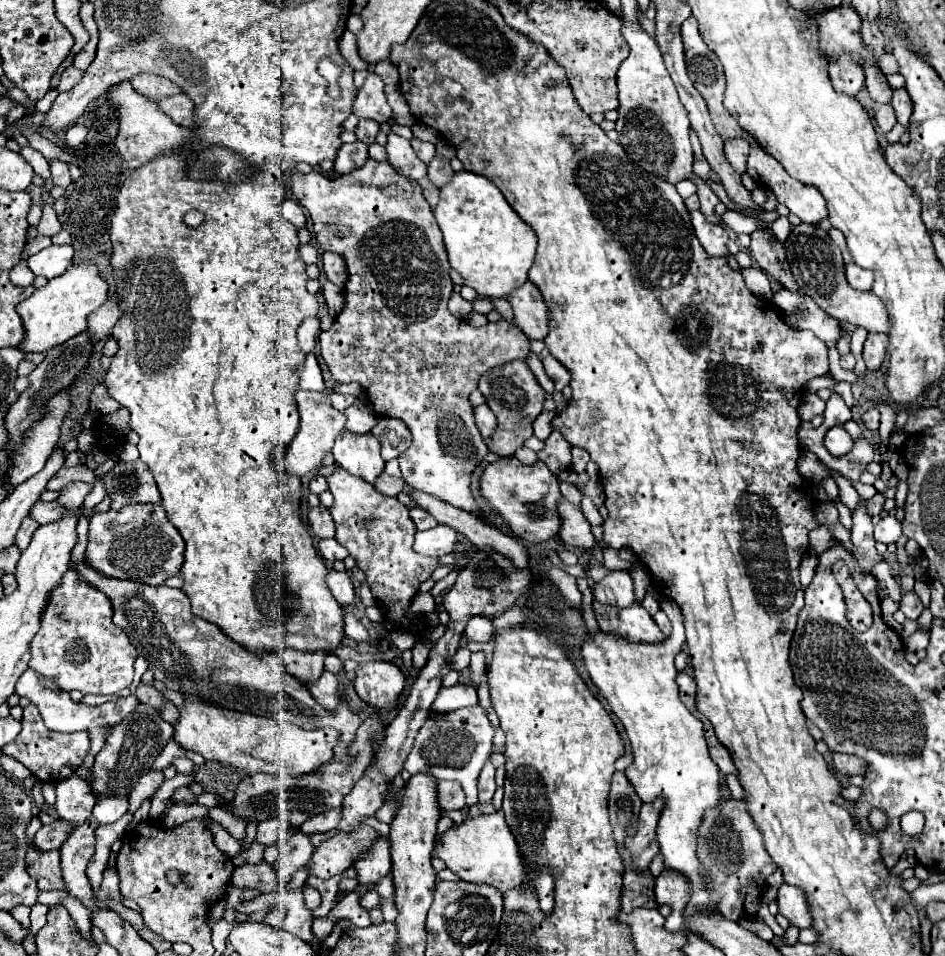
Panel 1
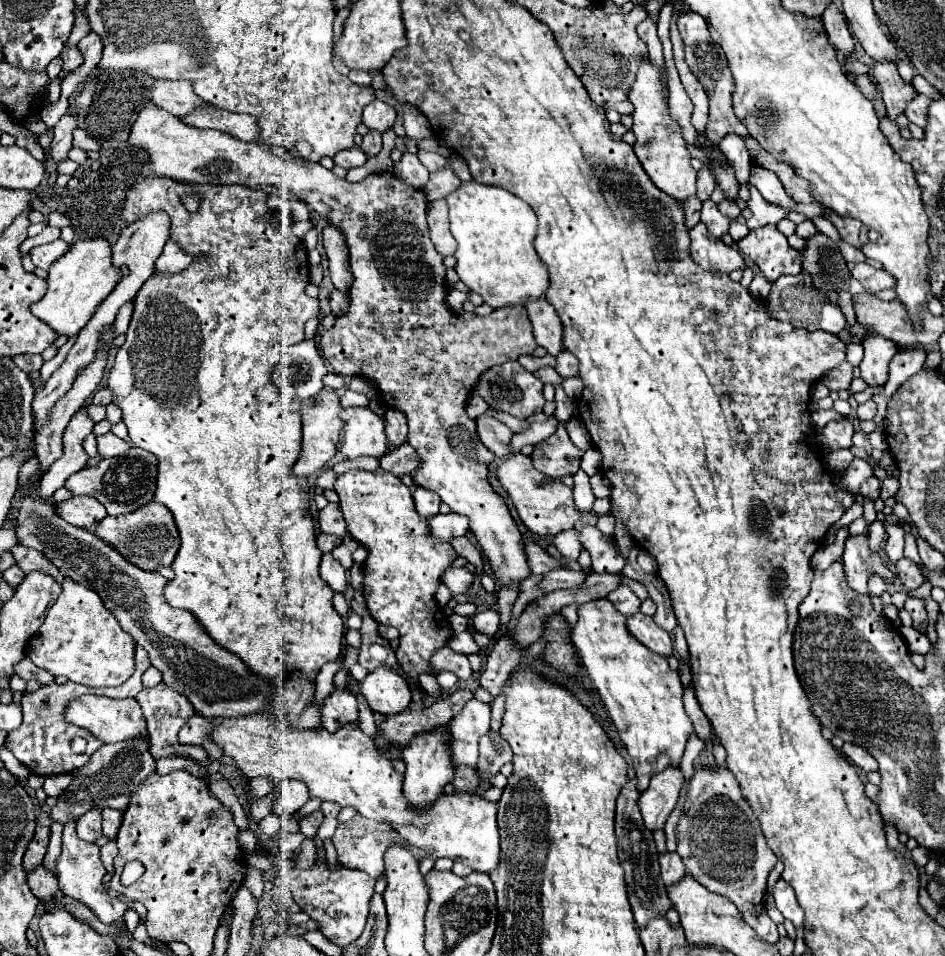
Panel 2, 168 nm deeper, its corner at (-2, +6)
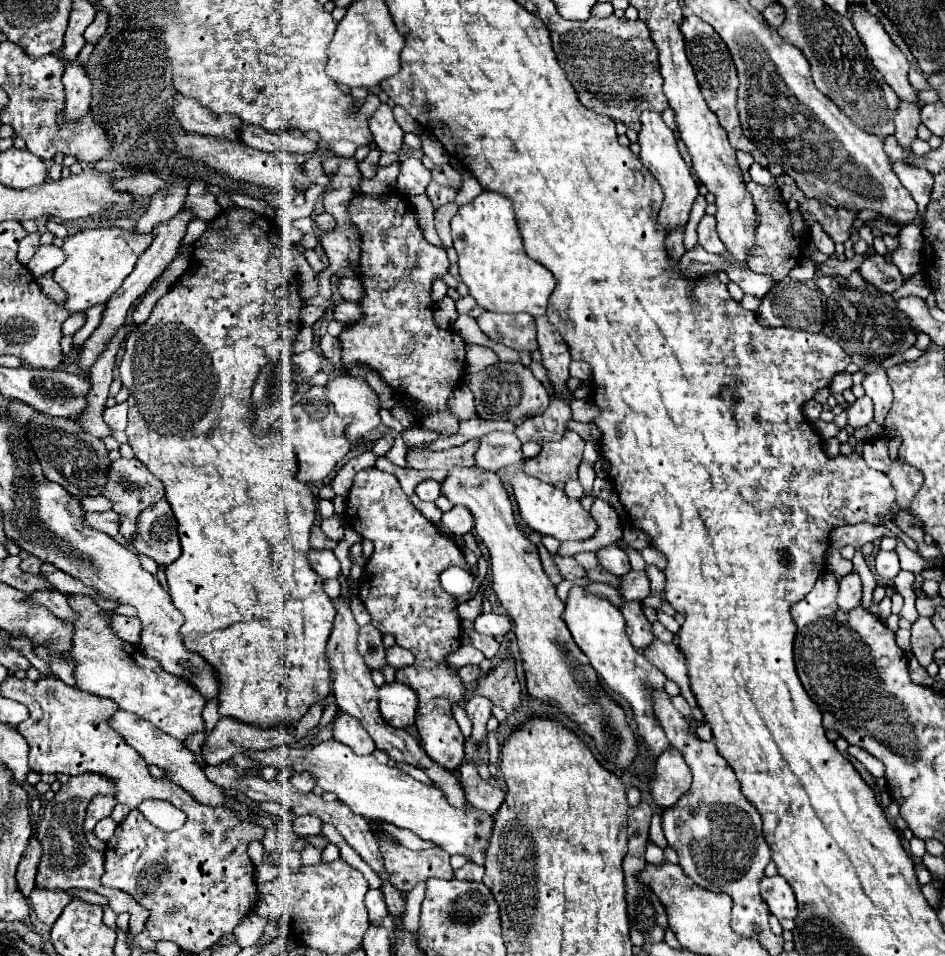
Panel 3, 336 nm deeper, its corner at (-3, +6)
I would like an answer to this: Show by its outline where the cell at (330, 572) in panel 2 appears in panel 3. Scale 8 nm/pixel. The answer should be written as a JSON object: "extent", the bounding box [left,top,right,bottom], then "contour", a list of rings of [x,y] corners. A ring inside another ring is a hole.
{"extent":[307,550,341,578],"contour":[[[309,550],[307,560],[311,564],[311,568],[321,576],[321,578],[337,578],[341,572],[339,560],[335,558],[333,550]]]}

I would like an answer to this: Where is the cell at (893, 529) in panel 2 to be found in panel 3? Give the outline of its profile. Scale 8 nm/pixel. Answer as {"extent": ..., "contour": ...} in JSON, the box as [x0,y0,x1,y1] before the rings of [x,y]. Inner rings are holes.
{"extent":[873,550,899,580],"contour":[[[879,550],[873,558],[873,566],[875,566],[875,572],[881,576],[881,578],[887,578],[887,580],[893,580],[897,574],[899,574],[899,556],[897,552],[883,552]]]}

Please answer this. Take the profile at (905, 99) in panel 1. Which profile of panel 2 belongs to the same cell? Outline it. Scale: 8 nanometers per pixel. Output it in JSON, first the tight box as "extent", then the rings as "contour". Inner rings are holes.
{"extent":[904,94,928,128],"contour":[[[916,94],[910,102],[908,102],[908,106],[906,106],[906,110],[904,110],[904,114],[906,114],[906,118],[910,120],[910,122],[914,122],[914,124],[918,124],[920,128],[924,128],[924,124],[926,124],[926,106],[928,106],[928,96],[924,96],[924,94]]]}

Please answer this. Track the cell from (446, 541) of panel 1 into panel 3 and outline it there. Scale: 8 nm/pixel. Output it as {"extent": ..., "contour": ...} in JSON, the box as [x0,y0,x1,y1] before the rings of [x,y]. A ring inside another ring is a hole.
{"extent":[441,506,475,534],"contour":[[[453,506],[449,512],[441,516],[441,526],[449,534],[467,534],[473,530],[475,518],[465,506]]]}

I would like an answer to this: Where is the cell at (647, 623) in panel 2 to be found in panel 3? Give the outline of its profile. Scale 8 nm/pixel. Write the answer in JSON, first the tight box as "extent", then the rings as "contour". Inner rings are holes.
{"extent":[645,640,705,724],"contour":[[[655,640],[647,650],[645,650],[645,656],[647,660],[659,668],[667,680],[673,680],[679,688],[681,688],[681,696],[689,702],[691,706],[691,714],[693,714],[693,720],[703,724],[705,722],[705,716],[701,712],[701,708],[697,706],[697,700],[689,688],[689,678],[687,678],[687,666],[685,666],[685,656],[683,652],[675,646],[675,644],[665,644],[661,640]]]}

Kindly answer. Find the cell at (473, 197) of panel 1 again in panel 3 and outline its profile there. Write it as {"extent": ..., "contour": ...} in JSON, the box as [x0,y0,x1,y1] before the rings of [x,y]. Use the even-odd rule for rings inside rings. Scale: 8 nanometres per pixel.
{"extent":[451,190,555,316],"contour":[[[483,190],[473,202],[459,206],[459,212],[451,220],[451,234],[453,234],[453,248],[459,254],[459,276],[467,284],[469,294],[475,298],[477,306],[489,312],[527,312],[531,316],[543,316],[547,310],[547,300],[555,288],[555,276],[541,266],[539,262],[531,260],[523,252],[523,242],[519,236],[519,228],[511,210],[511,202],[501,194]]]}

